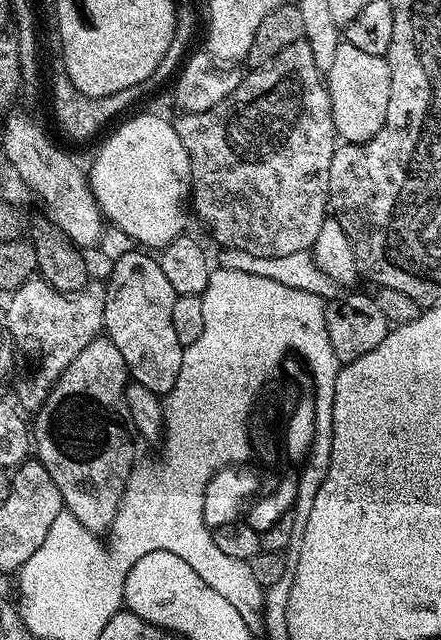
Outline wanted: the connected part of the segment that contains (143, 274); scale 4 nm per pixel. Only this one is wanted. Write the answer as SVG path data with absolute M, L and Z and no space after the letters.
M140 248L128 250L112 266L112 275L106 278L106 312L104 313L103 333L122 352L122 360L126 360L128 372L133 383L142 384L152 394L167 396L176 387L178 372L182 368L184 347L178 344L178 336L174 333L174 300L176 293L170 288L170 280L166 280L166 272L162 272L159 261L152 258L151 253Z

